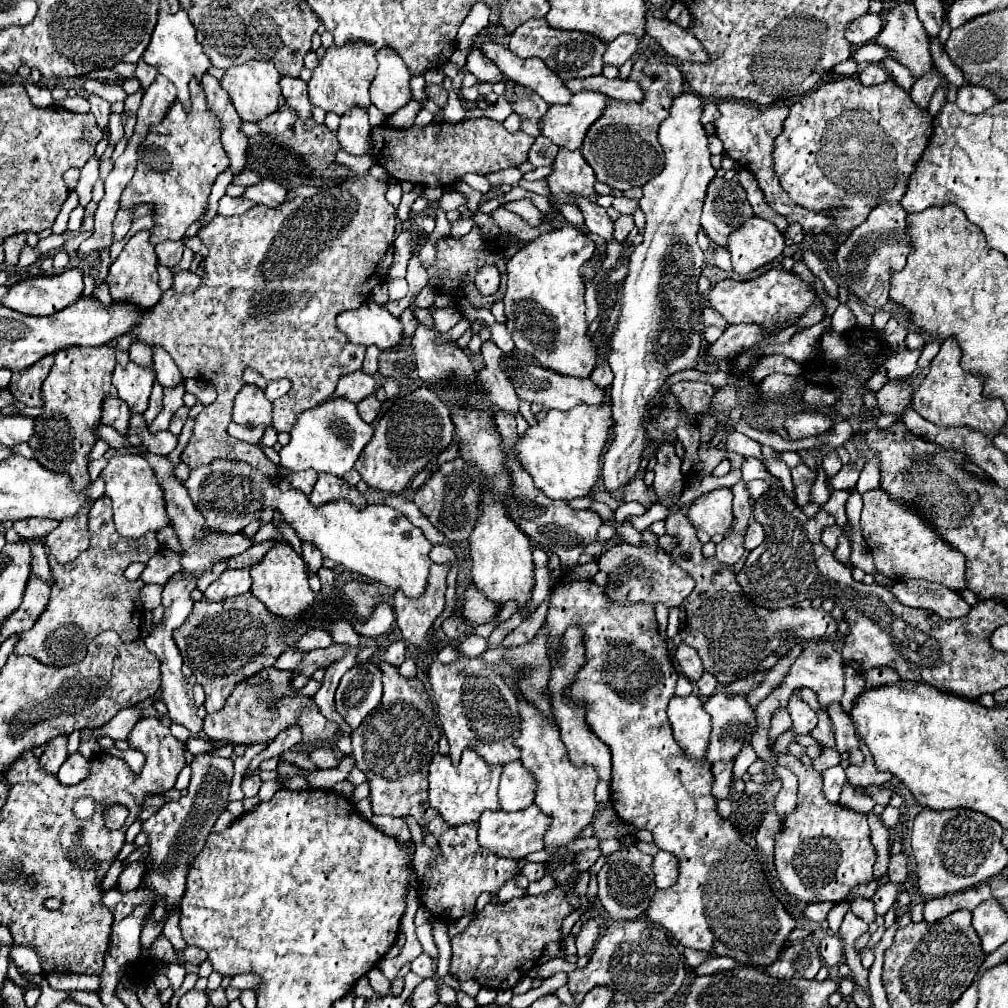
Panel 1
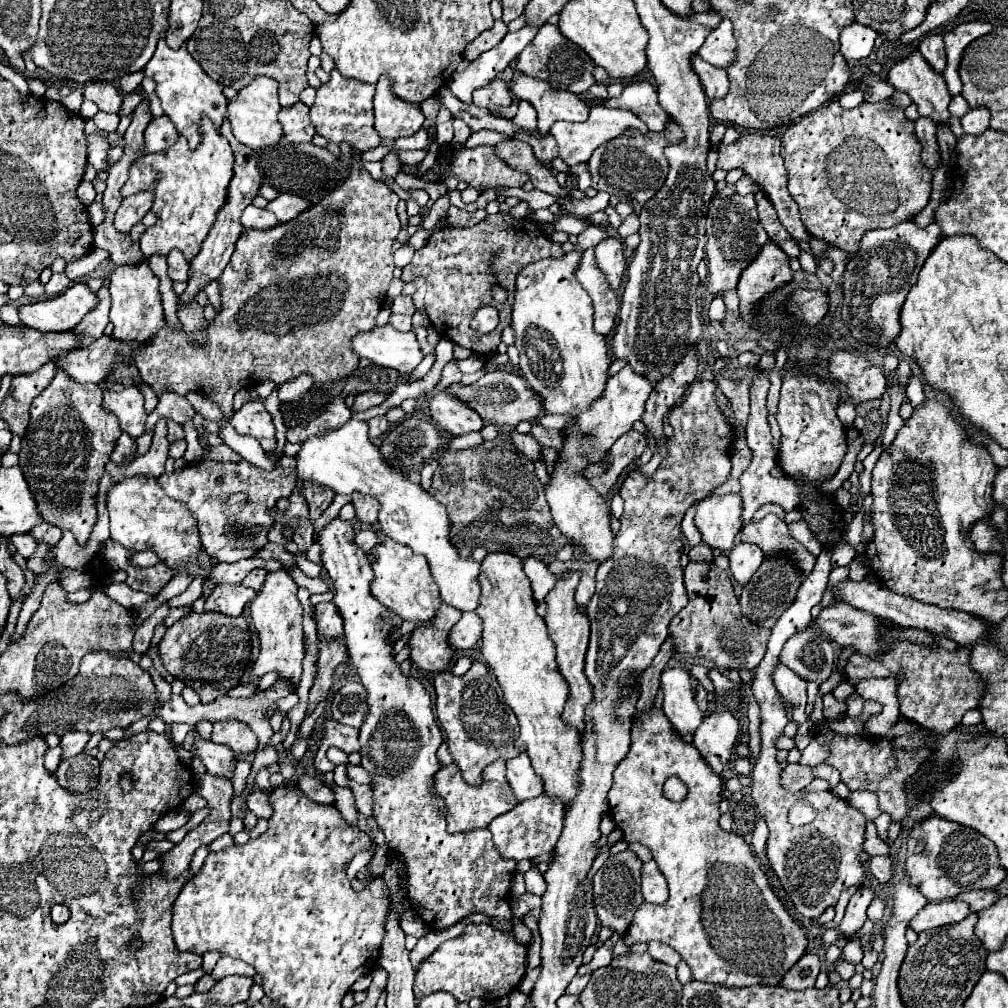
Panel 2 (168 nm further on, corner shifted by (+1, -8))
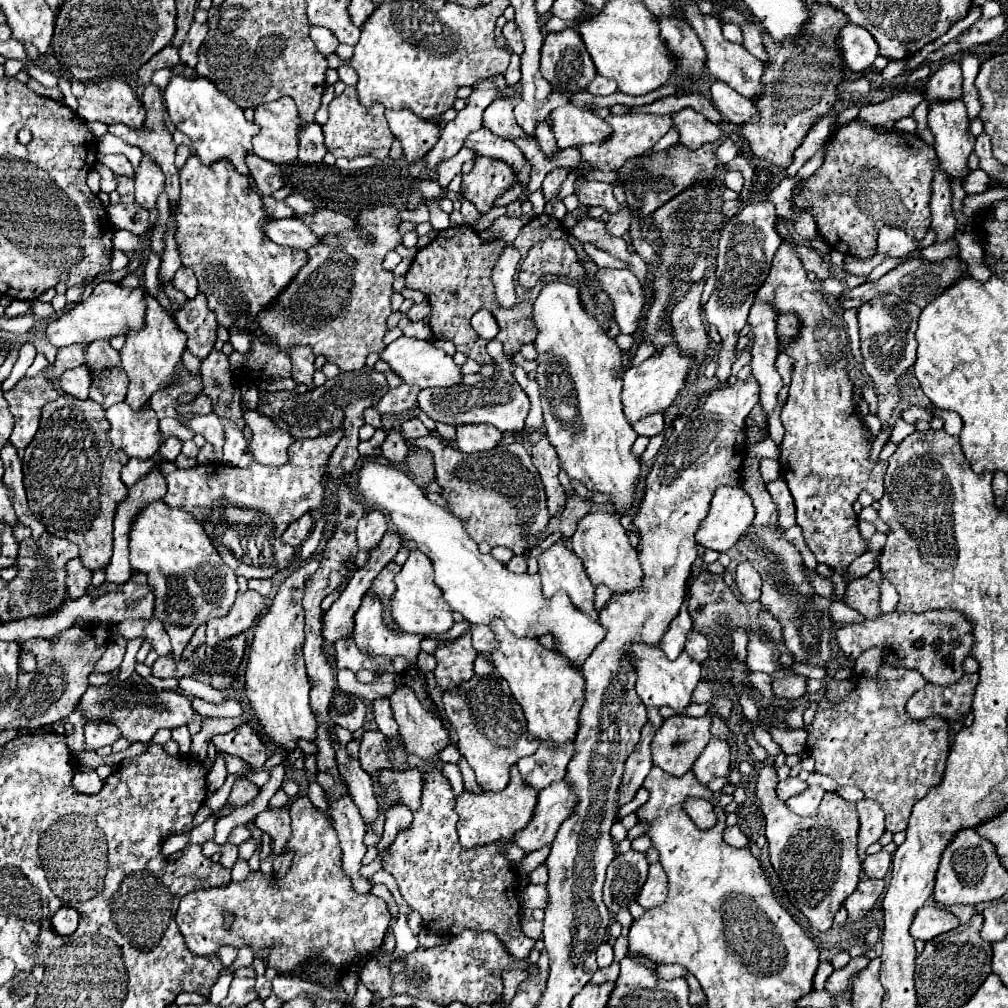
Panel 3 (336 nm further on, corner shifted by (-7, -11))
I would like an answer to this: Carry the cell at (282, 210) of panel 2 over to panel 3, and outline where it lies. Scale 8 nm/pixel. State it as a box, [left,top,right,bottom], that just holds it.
[300,210,356,238]

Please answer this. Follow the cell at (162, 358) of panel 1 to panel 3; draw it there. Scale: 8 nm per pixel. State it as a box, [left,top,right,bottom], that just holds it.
[186,414,224,460]

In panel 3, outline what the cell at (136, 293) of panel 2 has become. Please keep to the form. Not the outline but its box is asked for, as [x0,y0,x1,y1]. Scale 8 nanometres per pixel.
[120,296,186,410]

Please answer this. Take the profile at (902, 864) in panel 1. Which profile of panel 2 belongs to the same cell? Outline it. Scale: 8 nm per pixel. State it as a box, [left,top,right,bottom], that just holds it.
[868,857,892,883]

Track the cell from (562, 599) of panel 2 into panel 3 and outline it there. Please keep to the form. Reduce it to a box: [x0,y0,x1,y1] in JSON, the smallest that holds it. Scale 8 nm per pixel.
[538,540,598,618]

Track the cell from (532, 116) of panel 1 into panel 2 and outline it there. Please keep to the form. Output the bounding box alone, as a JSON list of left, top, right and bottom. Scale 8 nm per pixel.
[514,131,558,161]

